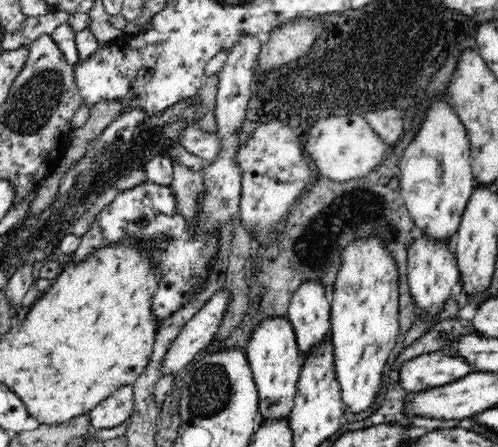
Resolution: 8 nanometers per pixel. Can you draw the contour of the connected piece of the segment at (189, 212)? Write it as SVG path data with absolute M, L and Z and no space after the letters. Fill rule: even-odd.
M170 157L172 161L173 181L171 189L175 194L177 202L177 212L181 218L184 218L189 226L196 226L196 198L202 192L202 174L200 171L190 170L175 158Z

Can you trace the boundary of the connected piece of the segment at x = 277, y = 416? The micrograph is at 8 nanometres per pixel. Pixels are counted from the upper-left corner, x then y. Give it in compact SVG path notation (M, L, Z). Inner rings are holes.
M287 317L264 319L248 342L246 357L258 392L260 426L268 421L288 419L294 408L298 379L304 372L304 357L297 346L294 328Z

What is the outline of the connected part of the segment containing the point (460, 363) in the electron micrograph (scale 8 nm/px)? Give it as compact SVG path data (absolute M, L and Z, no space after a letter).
M432 352L404 362L399 379L410 394L438 388L472 374L474 366L462 357Z

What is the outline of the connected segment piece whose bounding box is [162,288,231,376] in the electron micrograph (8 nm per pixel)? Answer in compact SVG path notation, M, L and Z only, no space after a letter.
M226 288L218 290L188 321L166 354L162 366L163 376L182 372L187 364L205 352L206 347L210 347L212 338L222 326L230 299L229 290Z

